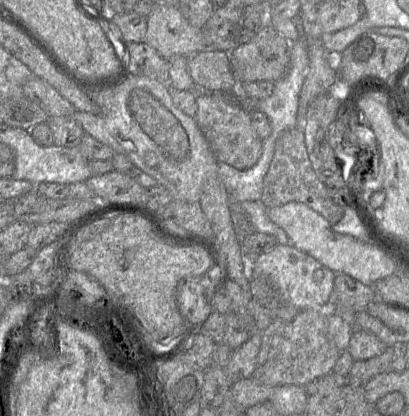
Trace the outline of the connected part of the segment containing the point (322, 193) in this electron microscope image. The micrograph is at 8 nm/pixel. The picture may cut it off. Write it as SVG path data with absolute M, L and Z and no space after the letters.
M296 127L283 131L276 140L274 154L263 181L260 200L267 208L282 206L289 202L301 202L322 215L331 226L337 224L344 214L344 208L333 202L326 185L314 172L306 150L304 132Z

